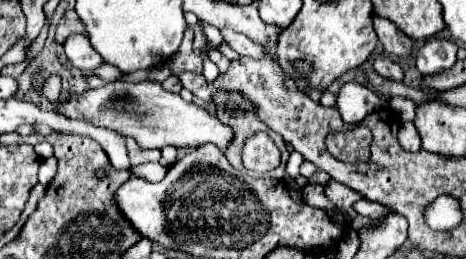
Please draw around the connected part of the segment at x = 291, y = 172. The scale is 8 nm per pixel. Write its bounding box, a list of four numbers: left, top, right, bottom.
[287,151,303,181]

